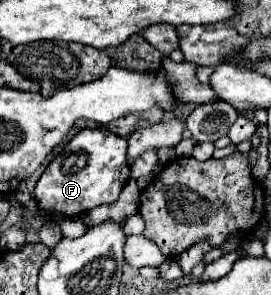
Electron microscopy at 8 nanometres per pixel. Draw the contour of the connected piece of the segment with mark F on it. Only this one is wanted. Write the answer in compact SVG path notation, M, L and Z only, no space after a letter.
M108 128L80 130L40 176L34 190L38 204L52 214L72 218L82 216L100 204L116 202L130 176L130 170L126 166L128 138L130 136L116 136L114 132L108 132Z

